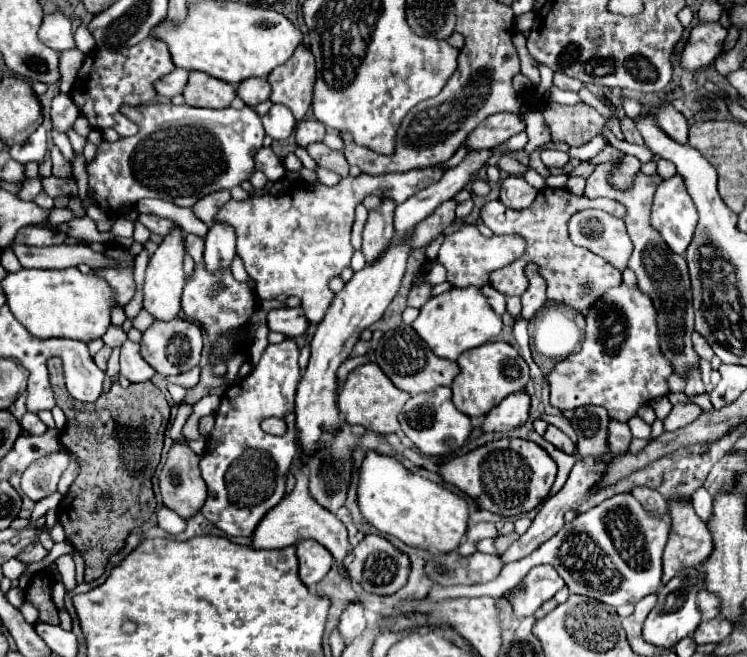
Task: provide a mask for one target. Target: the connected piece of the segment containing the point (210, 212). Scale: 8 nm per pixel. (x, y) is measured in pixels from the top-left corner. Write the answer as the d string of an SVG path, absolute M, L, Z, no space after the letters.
M229 190L213 192L213 194L205 196L205 198L201 198L201 200L193 206L193 214L195 214L201 222L205 222L207 226L211 226L213 220L215 220L215 214L219 212L219 208L221 208L227 200L229 200Z

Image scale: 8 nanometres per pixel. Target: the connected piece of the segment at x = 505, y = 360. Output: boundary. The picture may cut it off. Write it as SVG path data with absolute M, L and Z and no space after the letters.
M489 342L479 348L467 350L459 356L457 364L461 372L451 386L451 390L455 392L455 406L473 420L483 418L493 406L497 406L511 392L523 390L529 380L529 366L519 356L519 352L507 342Z

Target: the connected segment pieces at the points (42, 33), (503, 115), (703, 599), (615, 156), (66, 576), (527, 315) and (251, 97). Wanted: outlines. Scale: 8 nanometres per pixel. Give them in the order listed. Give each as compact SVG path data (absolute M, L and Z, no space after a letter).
M55 12L55 14L47 14L43 18L43 24L41 24L41 30L39 30L39 40L57 50L57 52L65 52L65 50L71 50L75 48L75 40L73 40L73 30L71 30L71 22L61 14L61 12Z
M499 112L483 120L465 140L469 150L479 150L479 148L495 148L505 144L509 138L525 130L525 120L521 114L511 114L511 112Z
M701 592L697 604L699 604L705 620L717 618L717 616L721 614L721 602L719 602L719 598L717 598L715 594L711 594L711 592L709 592L709 594L707 594L707 592Z
M611 144L603 150L603 152L599 152L591 162L593 164L601 164L601 162L621 162L623 160L623 152L621 150L617 150L617 148L613 148Z
M61 556L57 558L57 570L61 574L61 582L65 586L67 592L71 592L75 588L75 562L71 556Z
M535 264L527 266L525 274L527 274L527 280L529 280L529 288L521 296L521 304L523 304L521 316L525 320L531 320L547 302L547 298L545 298L545 280L537 274L537 266Z
M247 78L237 84L237 96L251 108L255 108L259 102L269 100L271 96L271 84L265 78Z

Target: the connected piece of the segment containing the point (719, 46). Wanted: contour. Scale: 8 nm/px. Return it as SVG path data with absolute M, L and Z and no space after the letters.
M719 22L697 24L691 30L691 36L681 56L683 68L697 70L701 66L711 64L723 52L725 36L727 36L727 28L723 28Z

